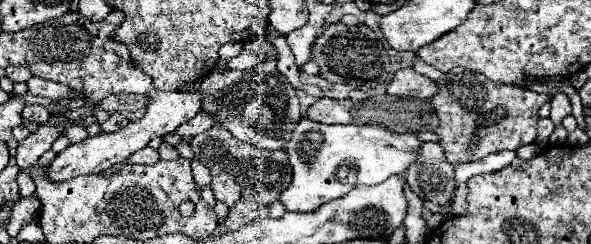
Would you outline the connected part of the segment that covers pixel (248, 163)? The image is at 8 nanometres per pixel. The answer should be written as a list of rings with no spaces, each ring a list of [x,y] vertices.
[[[211,127],[205,133],[191,139],[191,149],[201,165],[209,167],[211,173],[211,191],[217,201],[227,207],[235,205],[239,199],[249,199],[261,205],[271,205],[279,199],[281,191],[285,191],[291,183],[291,165],[287,163],[285,151],[269,151],[259,149],[251,143],[243,143],[235,139],[225,127]]]

